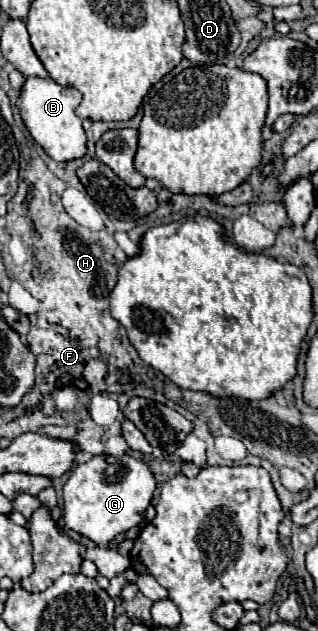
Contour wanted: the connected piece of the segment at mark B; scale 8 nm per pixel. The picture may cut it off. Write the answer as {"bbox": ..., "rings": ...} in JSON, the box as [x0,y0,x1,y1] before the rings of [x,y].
{"bbox":[18,77,86,161],"rings":[[[28,77],[18,99],[22,119],[26,121],[30,135],[54,161],[72,161],[86,155],[86,133],[82,129],[82,119],[74,113],[80,105],[82,95],[72,87],[62,87],[56,81]]]}

